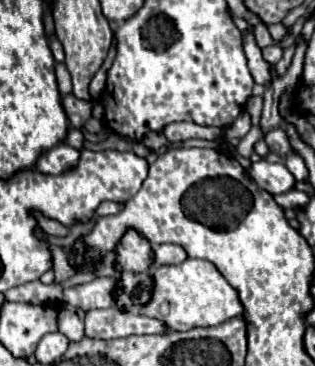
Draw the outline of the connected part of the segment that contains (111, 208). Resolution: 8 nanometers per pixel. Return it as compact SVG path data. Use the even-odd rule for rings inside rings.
M102 201L100 207L96 209L96 215L104 217L104 215L116 215L118 211L122 211L122 205L120 203L114 203L114 201Z

